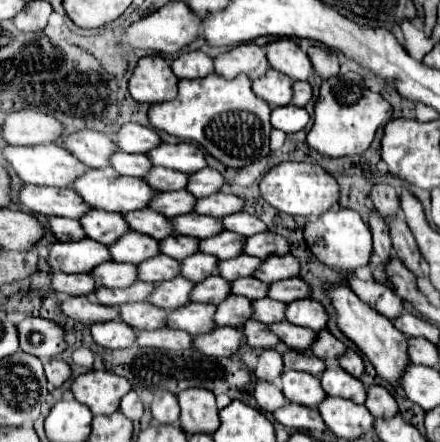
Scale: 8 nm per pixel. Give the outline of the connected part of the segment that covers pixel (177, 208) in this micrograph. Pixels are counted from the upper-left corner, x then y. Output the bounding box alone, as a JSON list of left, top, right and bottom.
[151,191,195,217]

